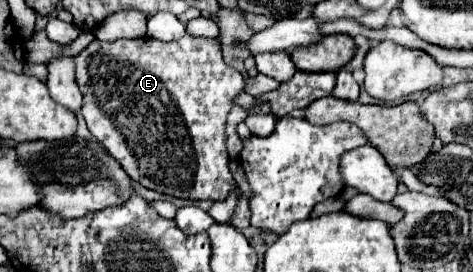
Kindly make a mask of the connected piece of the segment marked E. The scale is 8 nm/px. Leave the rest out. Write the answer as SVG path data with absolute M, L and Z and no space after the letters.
M185 35L169 43L151 37L119 39L115 43L93 41L75 57L75 63L77 83L83 93L83 119L133 181L157 193L191 201L225 201L237 189L229 171L225 119L233 107L233 99L243 91L245 77L225 65L219 39Z

